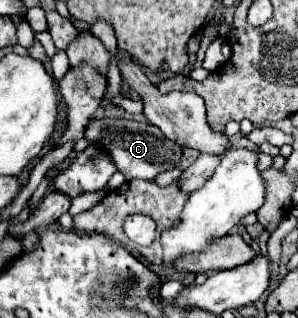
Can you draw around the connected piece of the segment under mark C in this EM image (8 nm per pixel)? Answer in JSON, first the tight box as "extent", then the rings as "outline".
{"extent":[84,114,182,180],"outline":[[[102,114],[92,116],[90,122],[86,124],[84,140],[88,140],[88,144],[102,146],[100,150],[108,152],[108,158],[112,158],[114,166],[118,168],[120,174],[124,174],[126,180],[134,180],[134,178],[154,180],[160,172],[172,170],[182,156],[182,148],[166,140],[158,128],[154,128],[148,122],[138,122],[130,118],[112,118]]]}

